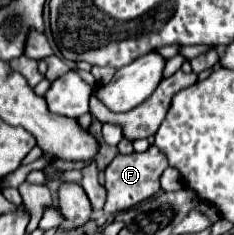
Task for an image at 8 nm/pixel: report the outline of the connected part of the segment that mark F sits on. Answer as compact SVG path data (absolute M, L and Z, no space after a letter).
M151 145L143 153L131 153L131 155L117 155L105 169L105 191L107 199L103 205L105 215L113 215L119 211L125 211L149 197L153 197L157 191L161 190L160 177L163 171L169 166L164 153Z

